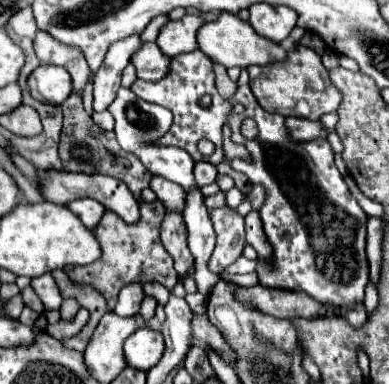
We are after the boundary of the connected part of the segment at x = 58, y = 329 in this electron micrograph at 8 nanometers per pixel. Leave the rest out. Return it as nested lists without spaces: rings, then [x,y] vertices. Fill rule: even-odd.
[[[80,308],[78,314],[72,318],[72,320],[60,320],[56,326],[50,326],[50,336],[56,338],[56,340],[66,340],[66,338],[72,338],[76,336],[84,324],[89,320],[90,314],[86,308]]]

